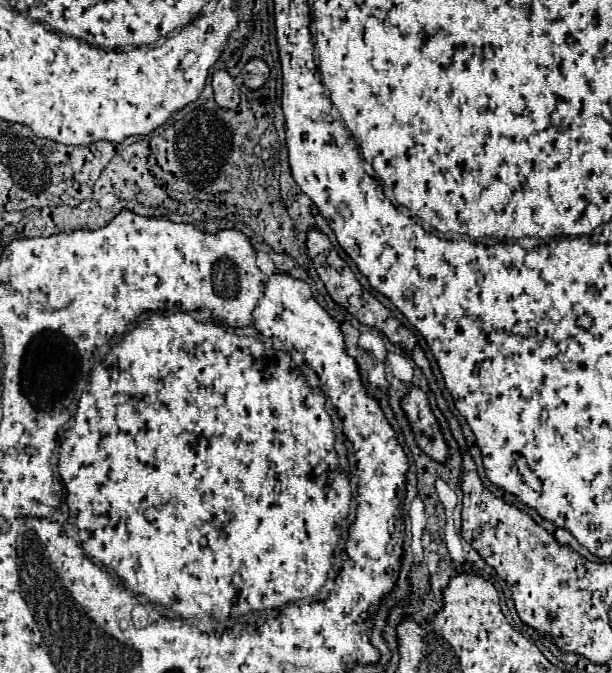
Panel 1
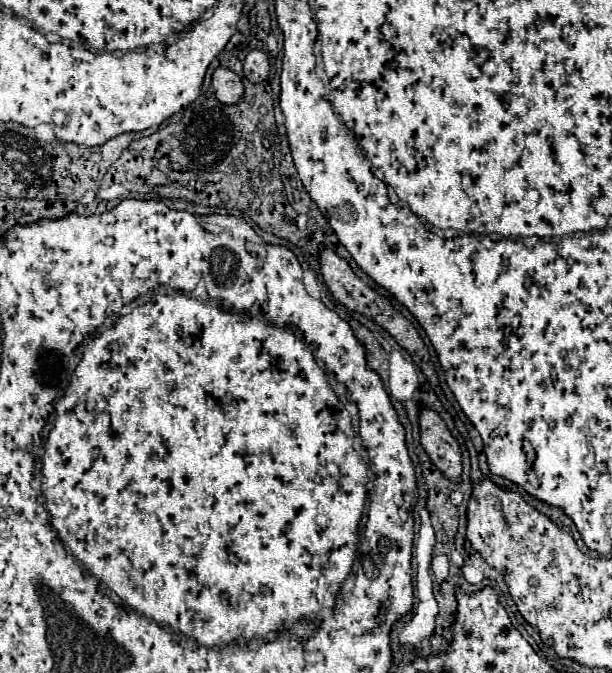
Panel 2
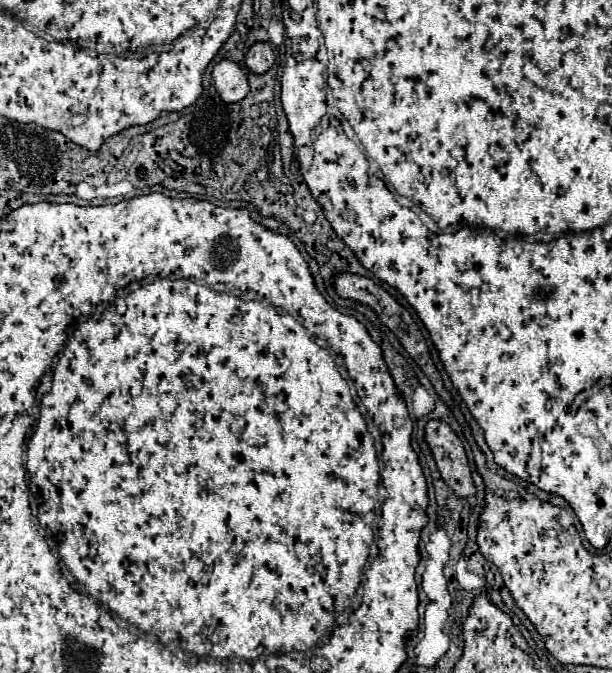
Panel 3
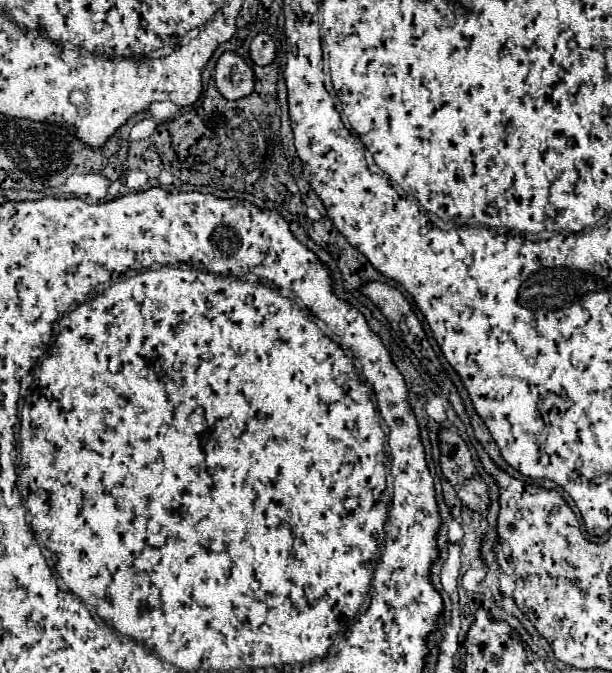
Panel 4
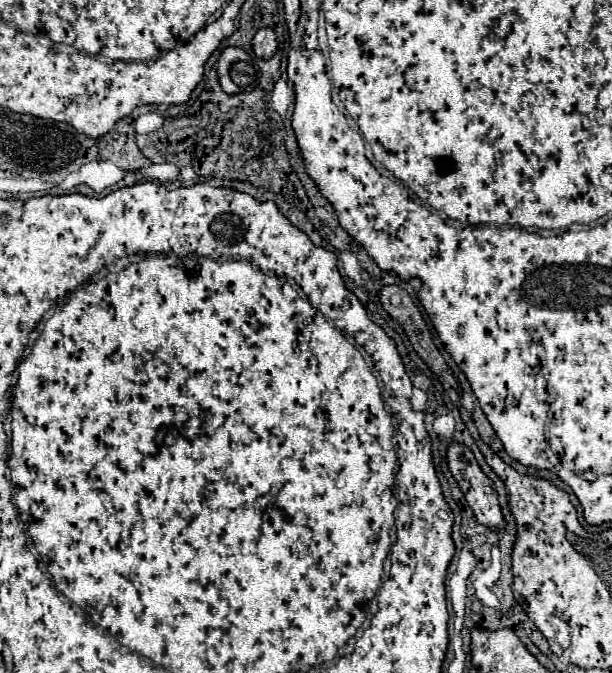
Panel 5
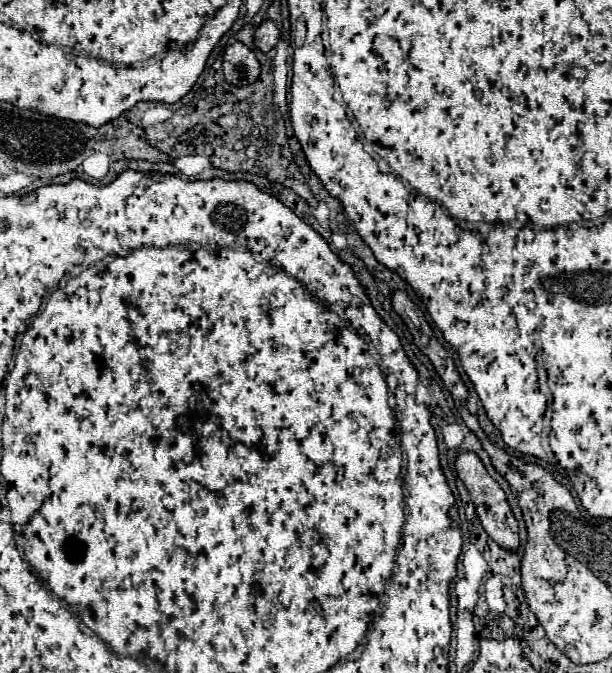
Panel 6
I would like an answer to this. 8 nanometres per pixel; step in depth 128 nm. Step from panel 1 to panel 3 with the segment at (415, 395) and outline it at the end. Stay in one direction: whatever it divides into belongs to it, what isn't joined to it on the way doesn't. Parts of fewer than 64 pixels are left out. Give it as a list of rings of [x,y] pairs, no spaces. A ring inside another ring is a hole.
[[[430,420],[426,426],[426,442],[432,448],[442,480],[454,490],[454,494],[458,498],[474,496],[476,488],[472,472],[468,466],[464,446],[456,436],[456,432],[446,422]]]

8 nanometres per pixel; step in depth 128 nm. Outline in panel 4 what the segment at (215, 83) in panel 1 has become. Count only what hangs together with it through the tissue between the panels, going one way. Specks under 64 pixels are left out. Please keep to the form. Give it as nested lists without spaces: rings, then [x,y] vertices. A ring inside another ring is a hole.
[[[224,52],[214,68],[216,88],[228,100],[238,100],[254,90],[254,70],[236,54]]]

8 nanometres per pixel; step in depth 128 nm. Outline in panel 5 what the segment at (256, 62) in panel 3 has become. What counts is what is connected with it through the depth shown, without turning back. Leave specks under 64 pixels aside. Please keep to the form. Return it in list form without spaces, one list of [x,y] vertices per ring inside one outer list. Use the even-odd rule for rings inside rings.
[[[260,28],[252,40],[252,48],[254,48],[254,54],[258,58],[272,58],[272,54],[276,52],[278,48],[278,42],[276,42],[276,34],[272,28]]]

